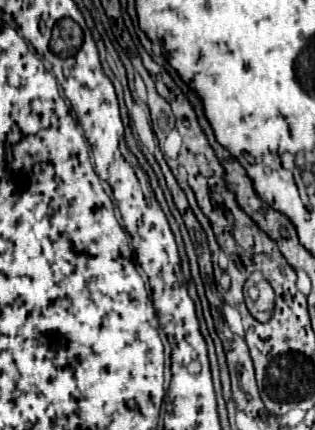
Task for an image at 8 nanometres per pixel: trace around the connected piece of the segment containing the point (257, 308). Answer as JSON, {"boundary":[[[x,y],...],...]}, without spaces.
{"boundary":[[[266,279],[254,283],[254,281],[248,281],[246,287],[254,285],[258,291],[260,291],[260,297],[256,301],[252,301],[246,293],[246,305],[248,305],[248,311],[252,313],[252,317],[260,323],[266,323],[270,317],[272,317],[272,311],[274,311],[274,291],[270,287],[270,283]]]}

